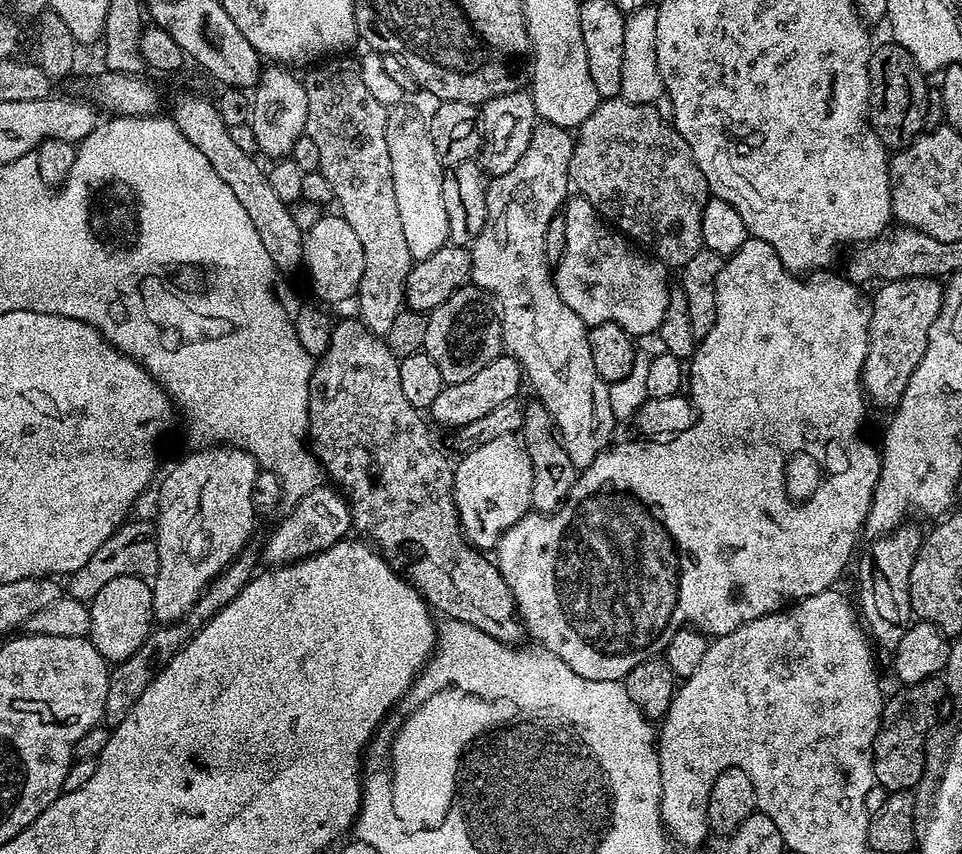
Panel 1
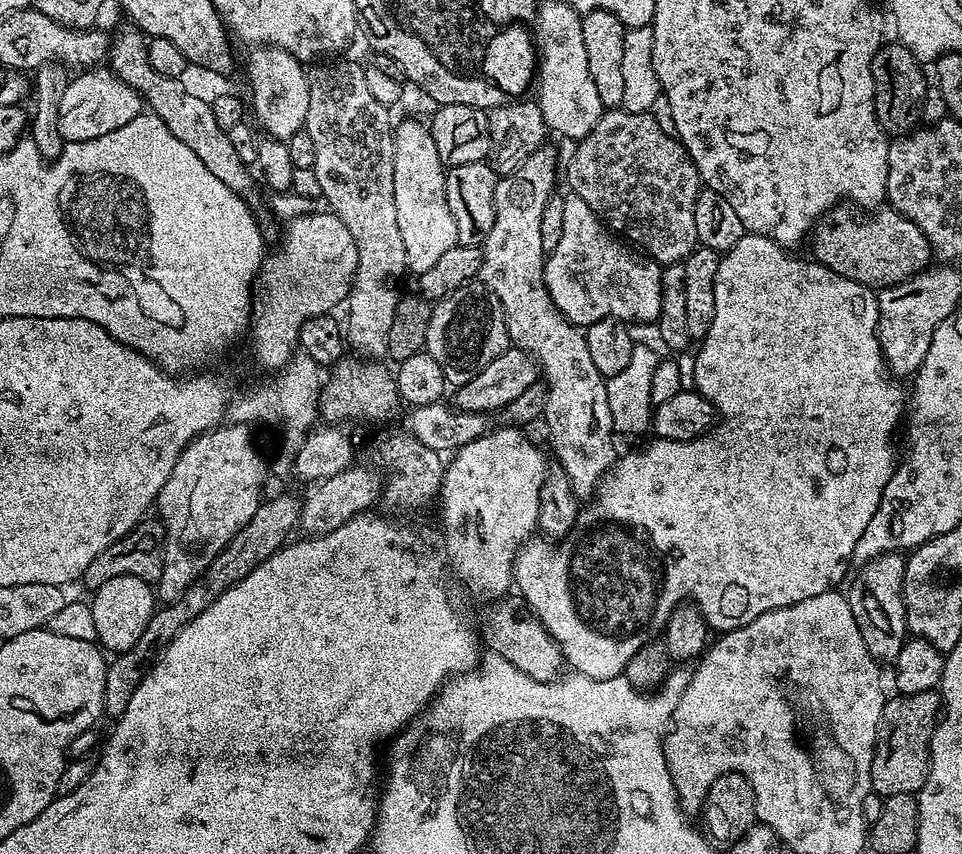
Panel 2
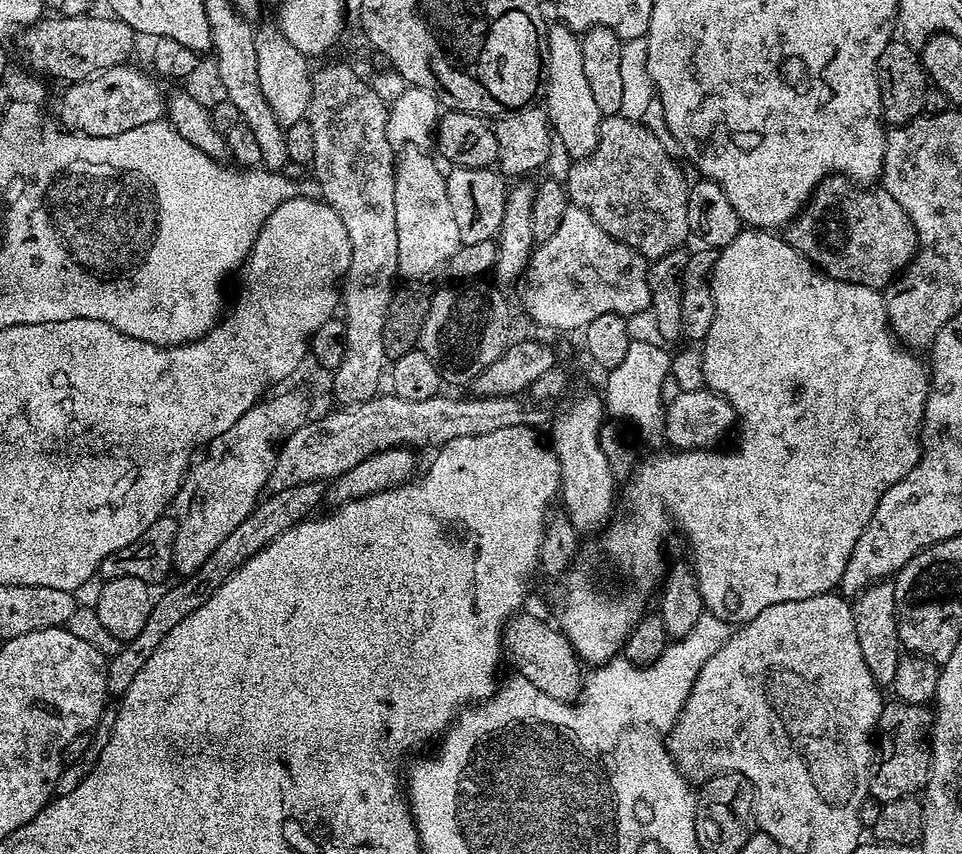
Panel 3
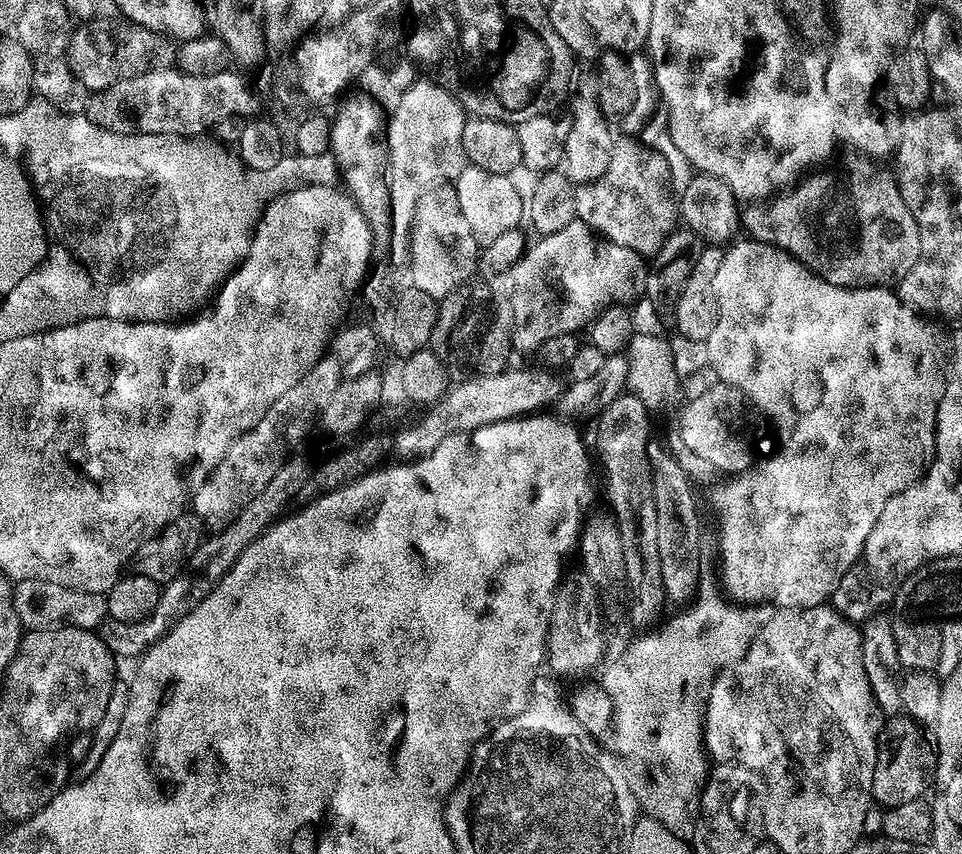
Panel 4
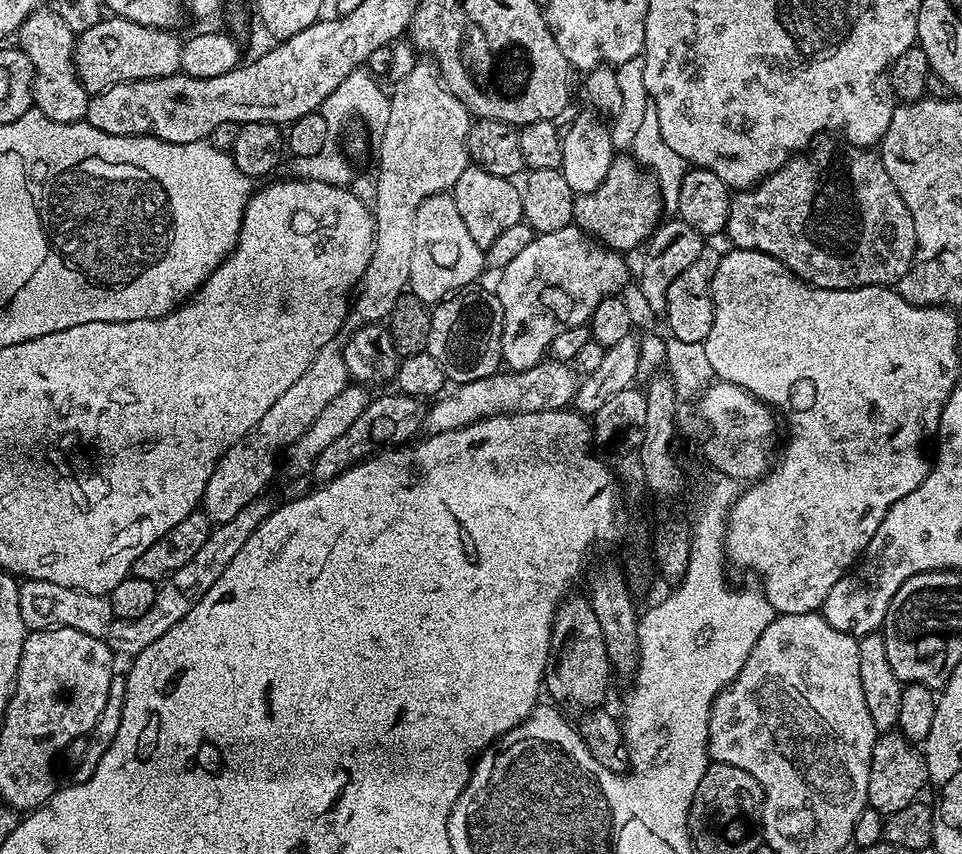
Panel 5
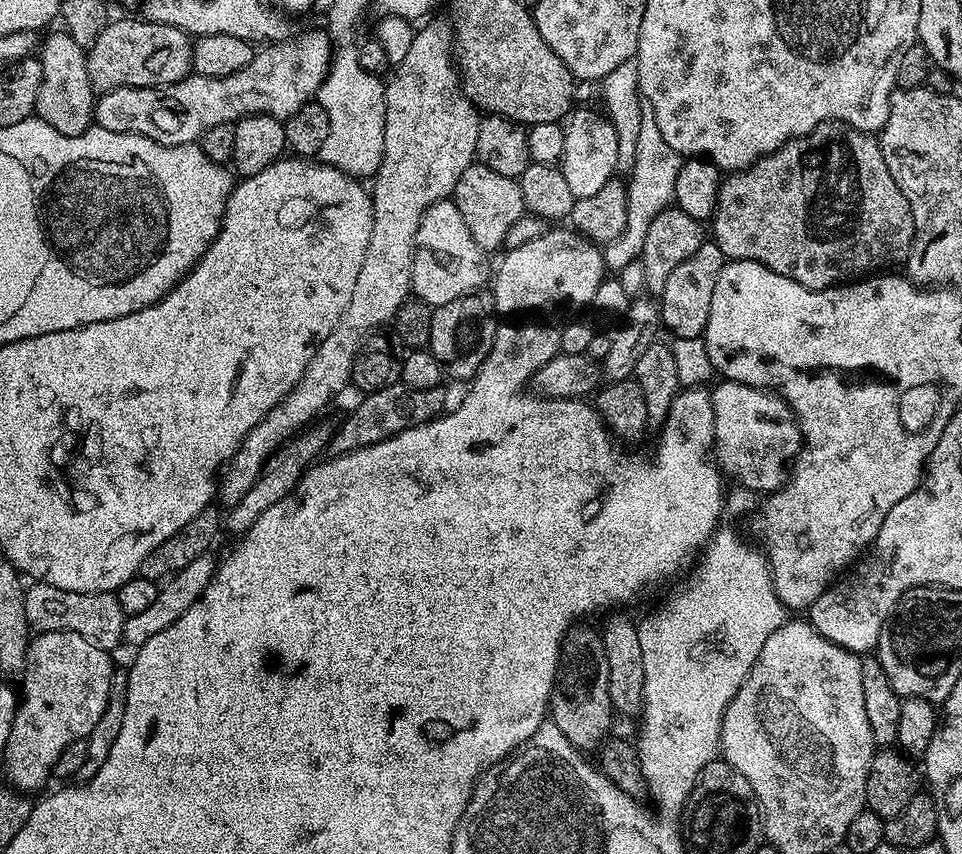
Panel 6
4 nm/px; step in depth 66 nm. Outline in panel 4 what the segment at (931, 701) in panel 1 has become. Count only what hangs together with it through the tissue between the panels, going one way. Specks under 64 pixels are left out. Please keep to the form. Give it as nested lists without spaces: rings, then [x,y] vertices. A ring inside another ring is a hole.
[[[892,714],[880,725],[880,733],[876,739],[876,769],[872,783],[872,799],[879,807],[887,810],[894,806],[902,806],[902,802],[919,800],[925,794],[924,787],[929,787],[930,773],[934,768],[934,752],[924,741],[925,729],[907,714]]]

